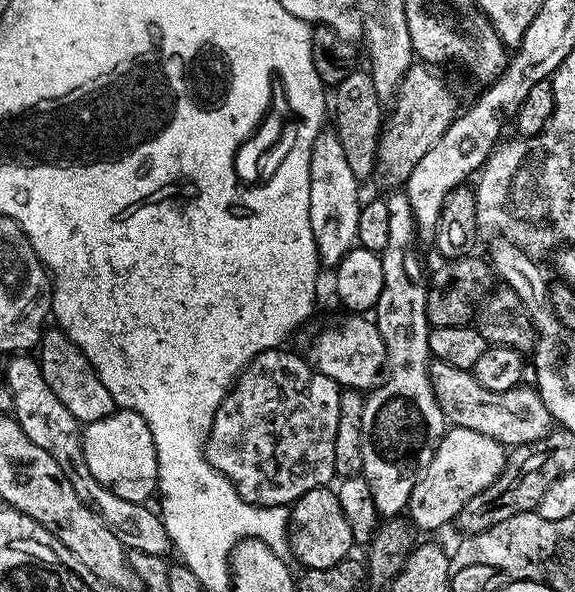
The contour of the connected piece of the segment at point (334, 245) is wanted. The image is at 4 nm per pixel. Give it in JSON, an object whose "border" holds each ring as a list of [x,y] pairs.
{"border":[[[333,130],[320,132],[311,147],[309,178],[311,179],[309,182],[309,224],[313,226],[313,238],[317,242],[319,263],[323,266],[327,264],[334,266],[339,264],[341,258],[345,258],[345,254],[349,254],[349,250],[357,244],[361,181],[349,167],[339,136]]]}

